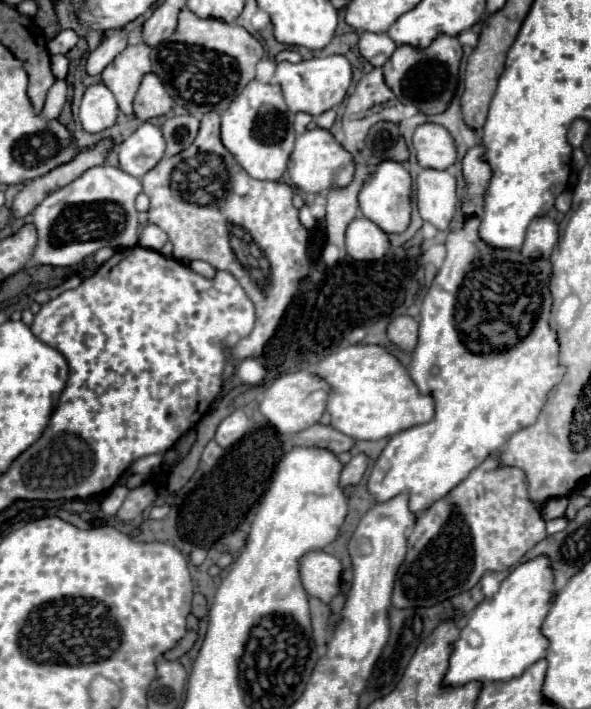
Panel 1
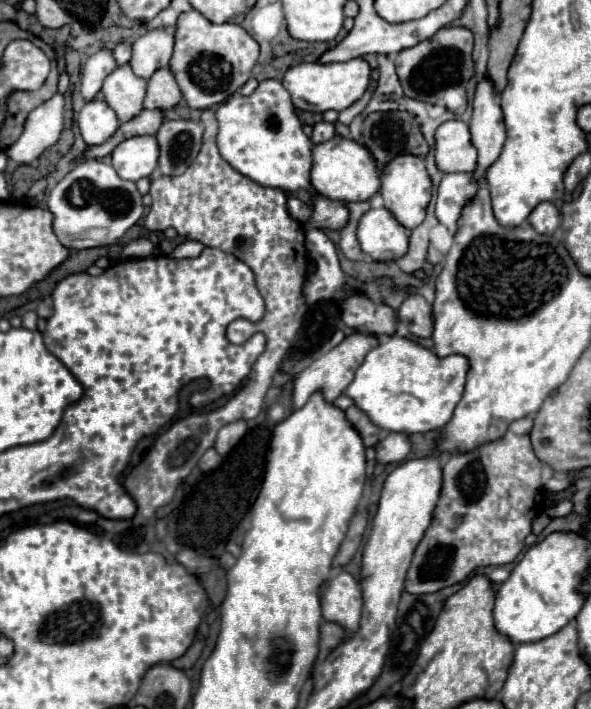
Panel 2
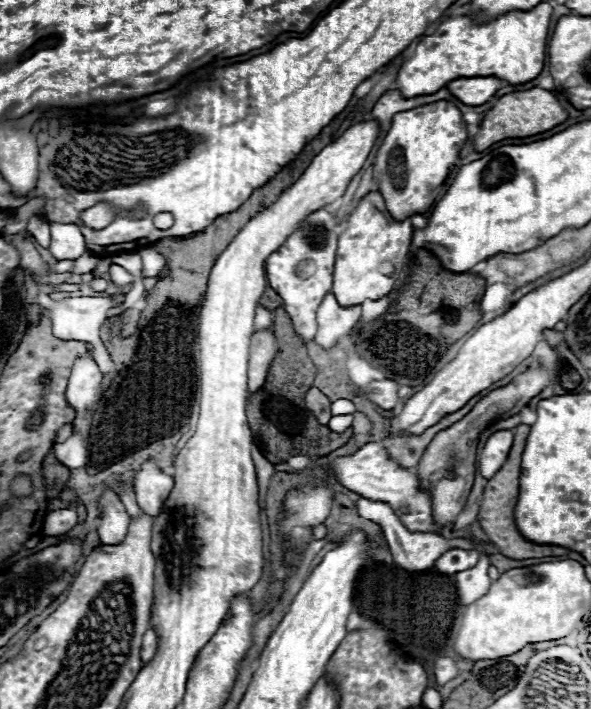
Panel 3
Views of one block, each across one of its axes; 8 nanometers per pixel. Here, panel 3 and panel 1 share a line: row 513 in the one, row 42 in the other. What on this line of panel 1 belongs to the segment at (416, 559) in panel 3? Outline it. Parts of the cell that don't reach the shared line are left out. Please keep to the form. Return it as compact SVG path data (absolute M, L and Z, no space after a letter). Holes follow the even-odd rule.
M362 32L358 46L360 54L376 68L384 66L384 62L396 50L396 42L390 40L388 34L374 34L374 32Z

